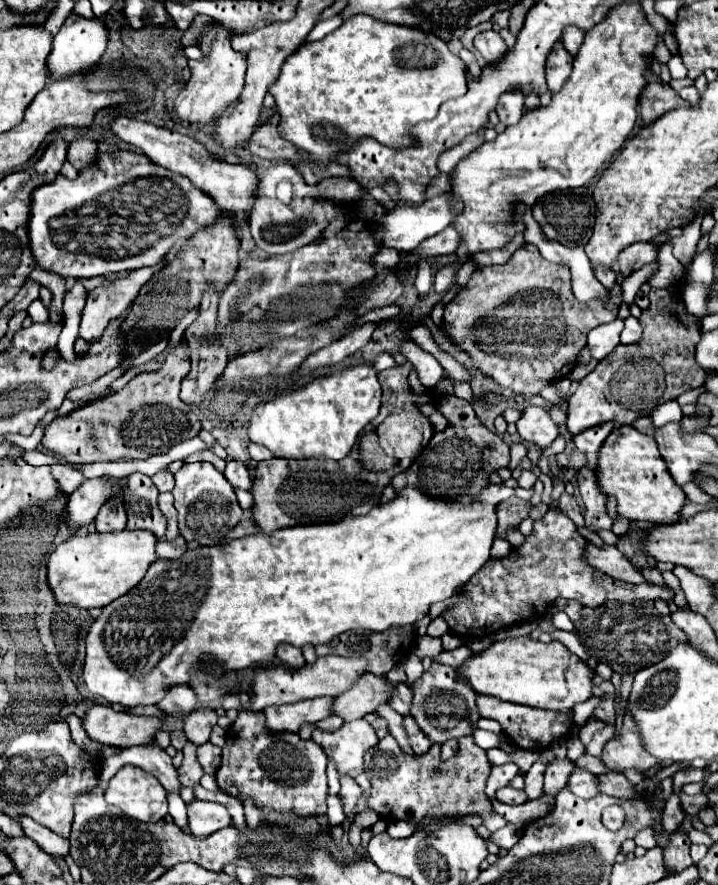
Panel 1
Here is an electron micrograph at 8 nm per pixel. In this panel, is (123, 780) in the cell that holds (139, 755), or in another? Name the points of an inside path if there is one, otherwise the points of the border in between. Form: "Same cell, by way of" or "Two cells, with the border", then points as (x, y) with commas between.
Two cells, with the border (104, 791), (109, 787), (111, 778), (123, 766), (135, 765), (156, 776), (167, 792)

